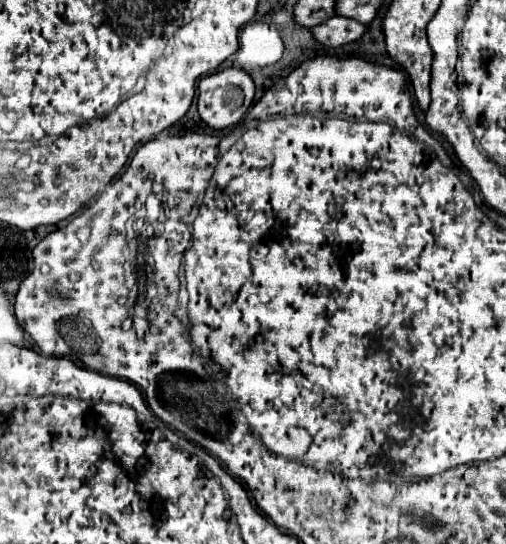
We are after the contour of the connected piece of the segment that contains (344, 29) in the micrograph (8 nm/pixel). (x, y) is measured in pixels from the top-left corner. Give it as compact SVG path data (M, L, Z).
M332 17L326 23L312 29L316 41L326 47L342 47L346 43L358 41L364 33L368 33L370 25L358 25L358 21L350 21L350 17Z

